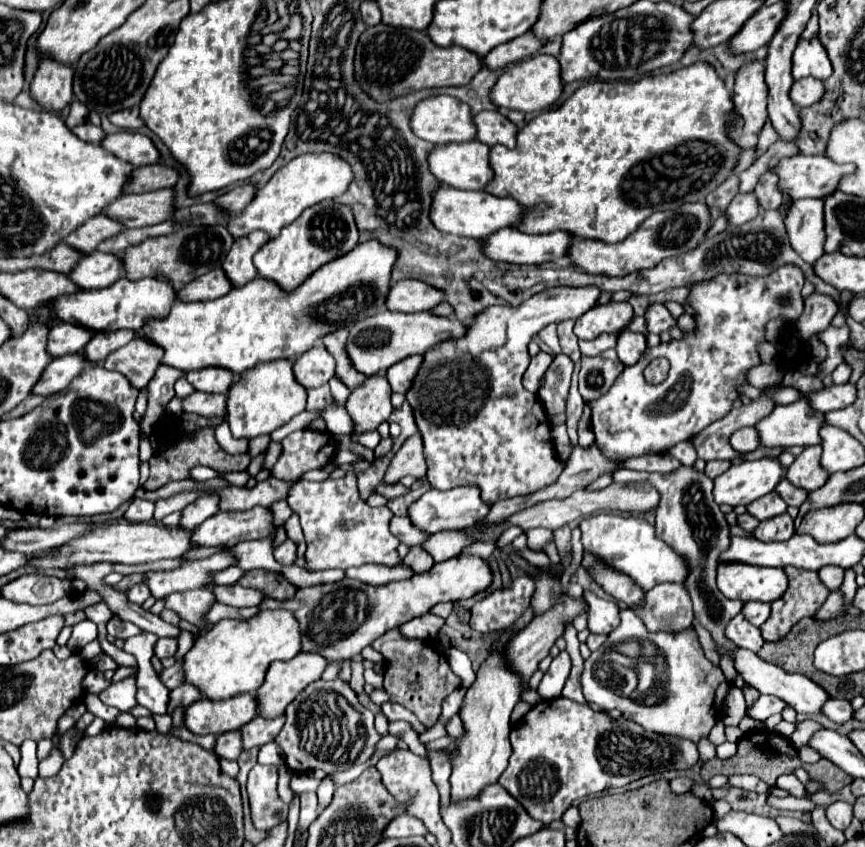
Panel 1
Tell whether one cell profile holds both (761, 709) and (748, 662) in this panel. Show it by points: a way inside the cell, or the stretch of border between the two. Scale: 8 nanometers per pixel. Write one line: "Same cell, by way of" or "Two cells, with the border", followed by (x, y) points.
Two cells, with the border (760, 695), (774, 695), (774, 698), (782, 699), (783, 701), (785, 701), (787, 705)

